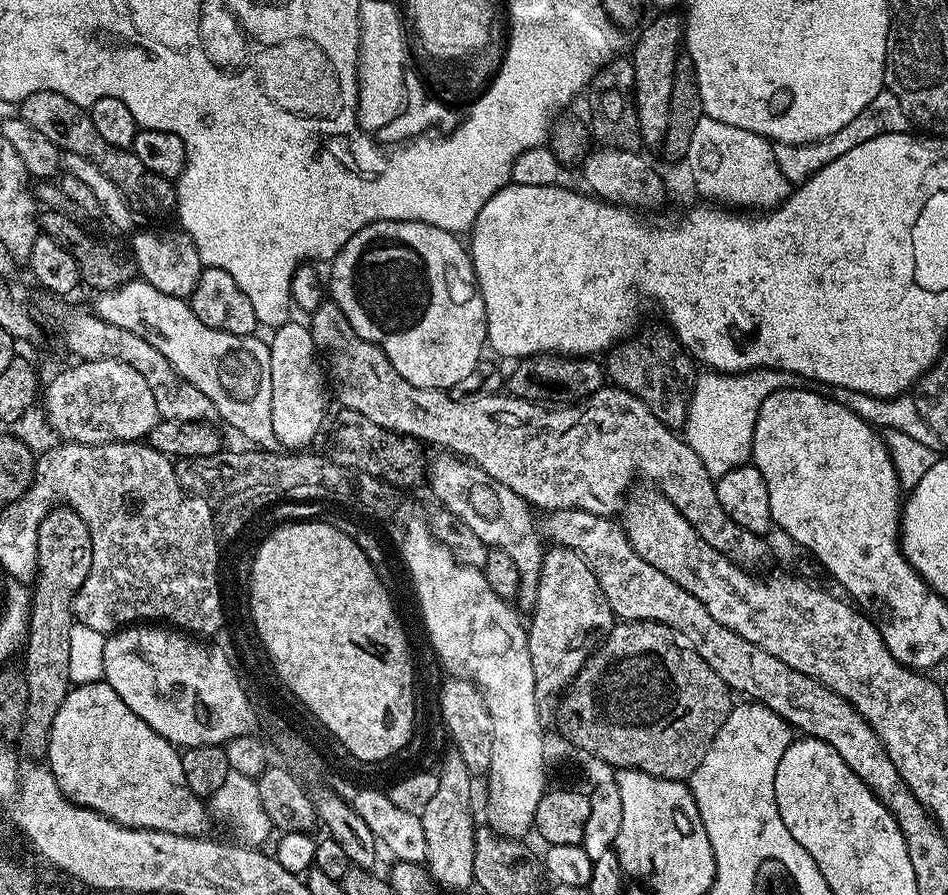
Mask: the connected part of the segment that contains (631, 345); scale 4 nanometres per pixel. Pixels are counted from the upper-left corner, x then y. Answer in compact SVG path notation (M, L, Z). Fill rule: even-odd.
M641 331L635 338L625 339L611 349L606 356L606 376L615 387L626 390L634 394L634 398L641 400L650 414L658 418L658 422L662 422L667 428L680 430L688 417L692 391L696 389L698 368L671 331L663 331Z

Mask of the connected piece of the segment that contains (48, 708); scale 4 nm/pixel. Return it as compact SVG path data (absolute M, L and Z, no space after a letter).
M57 506L50 509L46 518L42 518L42 526L38 526L38 562L34 577L36 592L34 588L30 596L28 639L25 640L22 649L22 657L24 656L22 675L26 682L26 722L22 722L22 734L18 741L18 748L25 757L28 755L28 758L47 757L50 730L54 726L54 714L58 714L58 706L62 706L70 687L68 678L70 630L74 623L72 600L76 597L77 590L86 581L90 566L91 540L86 522L82 522L82 518L73 508Z

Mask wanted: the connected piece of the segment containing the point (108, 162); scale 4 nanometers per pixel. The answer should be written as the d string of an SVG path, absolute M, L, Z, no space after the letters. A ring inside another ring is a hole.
M38 90L38 94L30 94L30 98L21 100L18 105L18 116L24 119L35 130L50 138L54 146L60 148L64 154L78 154L86 158L118 190L122 190L122 198L132 207L133 213L144 216L172 216L176 210L176 185L173 181L162 178L162 174L154 174L137 156L127 148L110 146L98 134L92 121L92 113L89 109L75 105L70 98L62 94L54 94L54 90Z

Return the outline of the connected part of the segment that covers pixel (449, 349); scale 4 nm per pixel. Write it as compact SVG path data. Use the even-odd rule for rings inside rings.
M379 220L358 230L358 234L354 234L354 238L350 238L350 242L346 242L346 246L342 246L339 254L330 261L332 277L326 280L326 288L329 293L332 291L331 303L336 304L338 310L342 310L342 314L346 314L346 322L350 322L350 326L359 336L366 338L366 342L378 346L382 350L382 354L386 354L386 358L390 358L390 366L394 366L394 370L398 370L398 374L402 374L402 378L406 378L406 382L419 388L451 390L458 382L462 382L462 378L466 378L466 374L470 374L470 370L474 370L474 366L478 366L478 362L486 352L488 339L486 306L482 302L480 287L476 285L476 275L472 269L469 249L465 245L463 248L459 239L461 240L461 237L457 233L447 232L438 226L430 226L426 222Z

